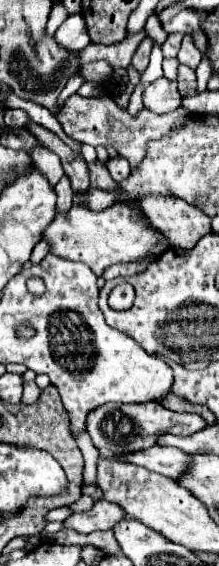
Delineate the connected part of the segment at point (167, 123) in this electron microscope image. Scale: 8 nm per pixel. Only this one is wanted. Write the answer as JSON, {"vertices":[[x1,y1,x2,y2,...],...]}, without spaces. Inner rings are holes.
{"vertices":[[72,95,66,105,62,107,62,111,58,113,58,123,62,125,64,133,80,143,88,143,92,147,104,145,104,147,114,147,118,151,118,155,126,157,130,161,130,167,136,167,136,163,140,163,140,159,144,159,144,151,148,141,152,139,160,139,164,135,168,135,168,131,176,131,176,127,184,125,184,119,190,113,184,111,182,107,178,107,176,111,168,113,168,115,156,115,148,109,142,109,138,119,132,119,128,115,128,111,122,111,112,97,102,97,102,99,86,99,80,95]]}

